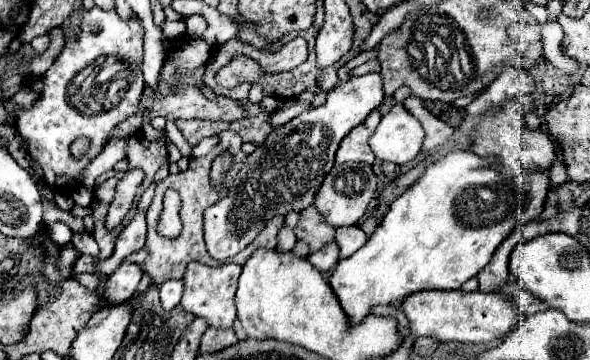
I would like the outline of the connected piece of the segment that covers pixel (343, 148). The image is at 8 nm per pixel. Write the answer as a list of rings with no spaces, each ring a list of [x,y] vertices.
[[[376,110],[362,124],[358,124],[354,130],[350,130],[350,134],[340,142],[340,148],[338,148],[338,154],[336,154],[336,164],[346,164],[346,162],[372,164],[374,154],[368,146],[368,138],[376,130],[378,122],[380,122],[380,114]]]

